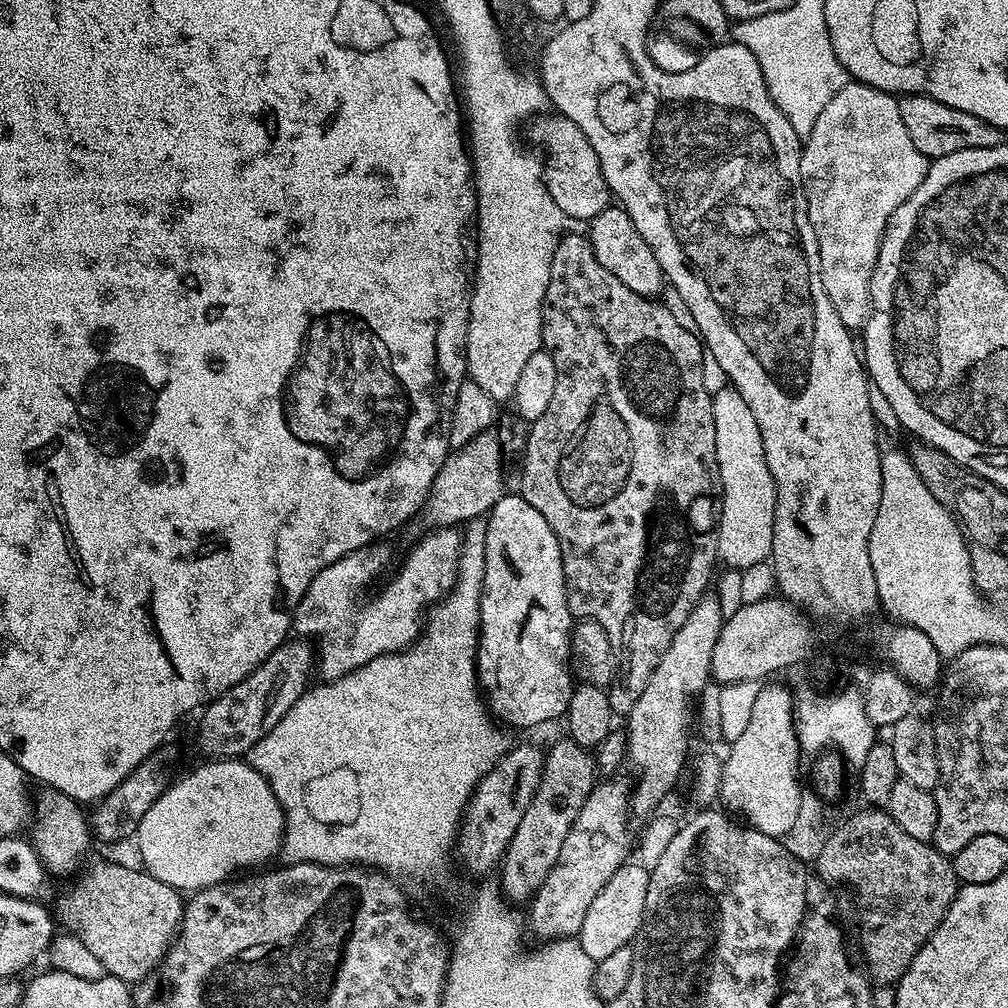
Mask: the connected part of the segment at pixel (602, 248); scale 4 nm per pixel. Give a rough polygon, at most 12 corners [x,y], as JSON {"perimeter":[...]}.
{"perimeter":[[624,208],[595,216],[594,258],[649,298],[665,291],[654,250]]}

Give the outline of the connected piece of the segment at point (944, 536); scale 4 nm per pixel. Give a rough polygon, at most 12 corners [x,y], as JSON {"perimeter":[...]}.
{"perimeter":[[907,451],[868,539],[879,607],[944,658],[1005,643]]}

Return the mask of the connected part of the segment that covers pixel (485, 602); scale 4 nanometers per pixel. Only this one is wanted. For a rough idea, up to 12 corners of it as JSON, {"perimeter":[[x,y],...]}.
{"perimeter":[[519,494],[484,529],[478,683],[501,725],[567,713],[558,538]]}

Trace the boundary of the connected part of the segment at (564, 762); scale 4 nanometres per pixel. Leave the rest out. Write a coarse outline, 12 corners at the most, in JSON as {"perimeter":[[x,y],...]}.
{"perimeter":[[547,749],[538,790],[498,865],[531,901],[598,783],[593,753]]}

